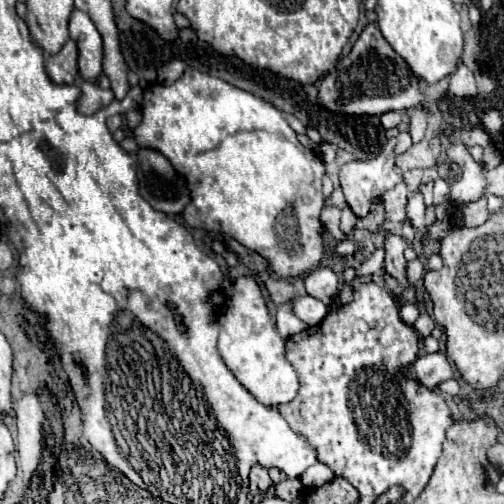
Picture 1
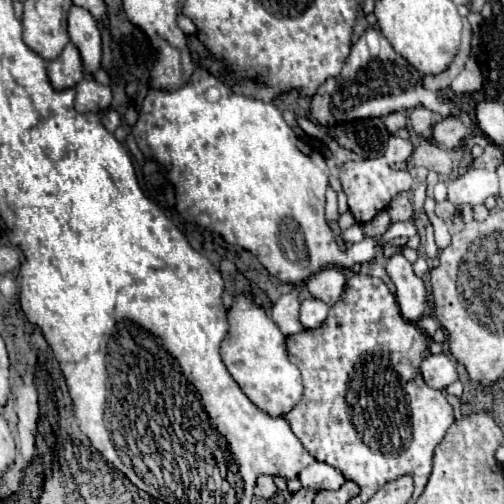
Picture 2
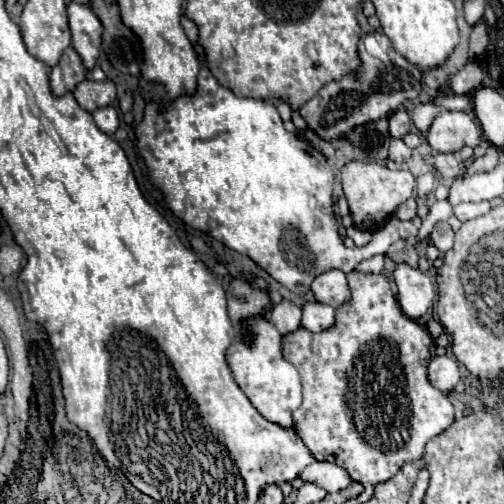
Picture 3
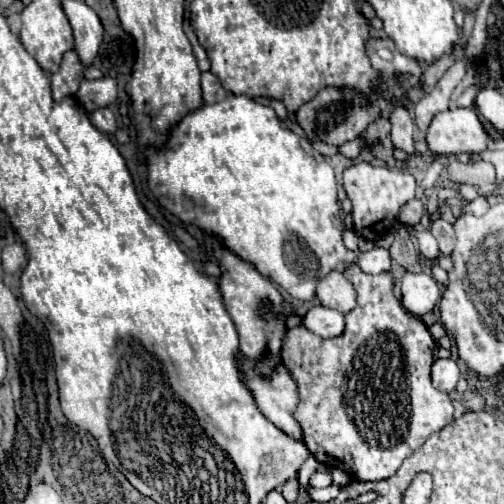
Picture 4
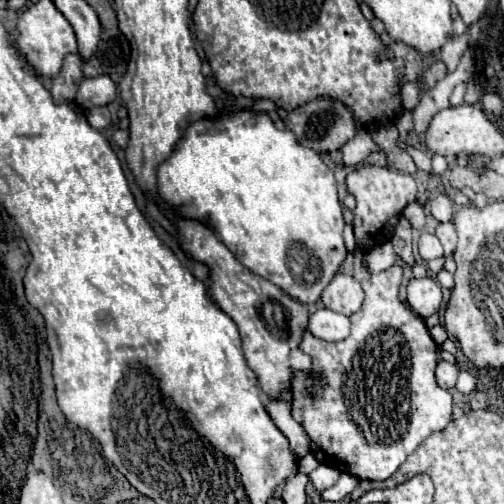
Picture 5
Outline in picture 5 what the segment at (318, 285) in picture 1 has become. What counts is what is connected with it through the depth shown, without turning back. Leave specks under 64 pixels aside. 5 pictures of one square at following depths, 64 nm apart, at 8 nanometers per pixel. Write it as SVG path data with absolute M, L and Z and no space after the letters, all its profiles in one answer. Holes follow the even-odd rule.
M336 272L336 276L330 280L328 288L324 288L320 300L326 308L340 312L344 316L350 316L362 306L364 292L362 292L360 284L356 280L352 280L352 276Z

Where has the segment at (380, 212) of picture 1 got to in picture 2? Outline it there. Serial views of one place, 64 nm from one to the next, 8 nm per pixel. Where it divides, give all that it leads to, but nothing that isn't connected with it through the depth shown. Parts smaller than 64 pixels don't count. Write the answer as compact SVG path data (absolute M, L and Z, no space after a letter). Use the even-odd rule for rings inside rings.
M384 210L384 212L380 212L380 216L376 216L376 220L370 220L368 224L360 224L360 226L362 226L366 236L382 236L390 226L388 212Z

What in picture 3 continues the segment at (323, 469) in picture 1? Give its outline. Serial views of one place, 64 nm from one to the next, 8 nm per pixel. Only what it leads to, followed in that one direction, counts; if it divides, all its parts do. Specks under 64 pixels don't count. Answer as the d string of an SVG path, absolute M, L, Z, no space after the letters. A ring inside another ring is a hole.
M312 462L310 466L302 470L300 478L304 482L324 488L326 492L338 492L352 482L348 472L344 472L340 466L330 464L330 462Z

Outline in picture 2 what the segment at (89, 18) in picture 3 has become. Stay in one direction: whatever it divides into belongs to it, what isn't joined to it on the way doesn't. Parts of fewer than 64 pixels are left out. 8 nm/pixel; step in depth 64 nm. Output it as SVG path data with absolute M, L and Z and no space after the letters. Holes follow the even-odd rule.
M72 6L68 12L68 32L72 44L80 50L84 72L92 76L100 68L102 58L102 38L98 22L88 10Z

